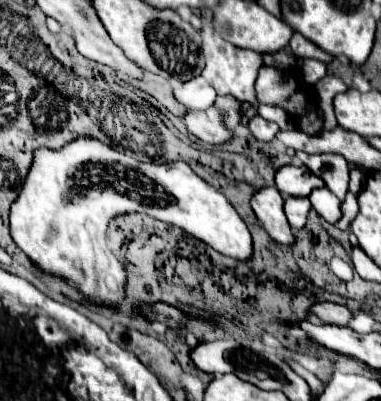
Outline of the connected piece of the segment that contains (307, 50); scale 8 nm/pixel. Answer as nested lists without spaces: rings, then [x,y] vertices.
[[[300,33],[292,35],[292,41],[288,43],[288,47],[290,47],[290,51],[298,59],[316,59],[316,61],[322,61],[322,63],[330,63],[332,61],[332,57],[328,53],[324,53],[314,43],[310,43],[308,39],[304,39]]]

